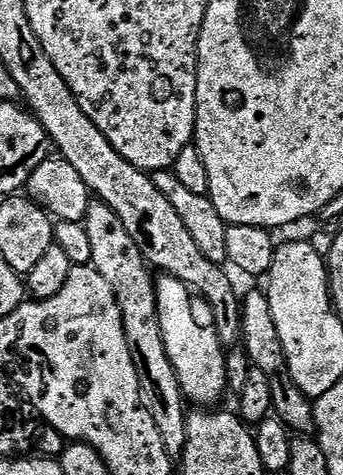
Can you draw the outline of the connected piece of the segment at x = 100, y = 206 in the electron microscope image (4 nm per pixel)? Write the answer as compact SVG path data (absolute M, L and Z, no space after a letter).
M90 201L84 223L87 237L91 240L91 265L97 269L99 276L103 276L103 280L107 280L107 284L111 284L111 292L115 292L115 300L123 316L123 332L127 336L127 348L139 376L143 408L151 412L151 420L155 420L155 428L159 428L159 436L163 436L163 448L167 448L170 456L180 455L187 440L187 399L181 392L175 368L171 368L167 348L163 348L154 275L135 240L131 240L131 232L123 228L123 220L119 220L117 213L106 202Z

